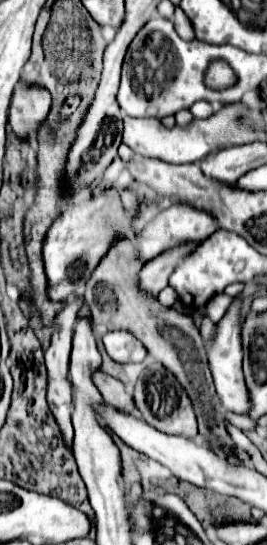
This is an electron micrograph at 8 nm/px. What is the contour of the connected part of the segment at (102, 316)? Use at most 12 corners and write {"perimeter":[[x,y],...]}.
{"perimeter":[[130,239],[86,281],[92,321],[130,331],[190,397],[200,437],[238,463],[188,315],[138,291]]}

